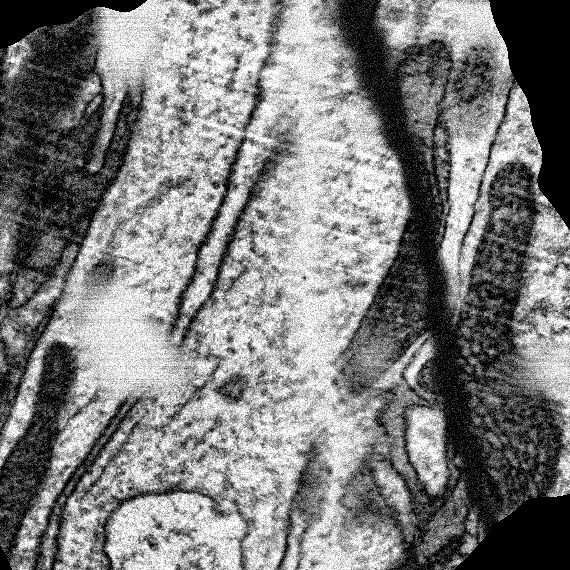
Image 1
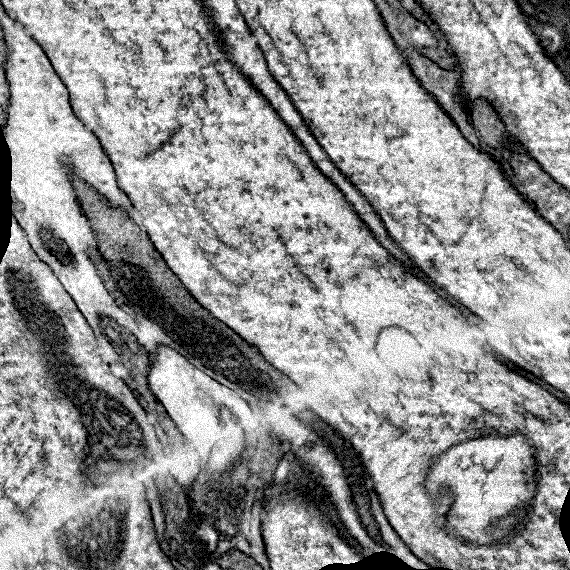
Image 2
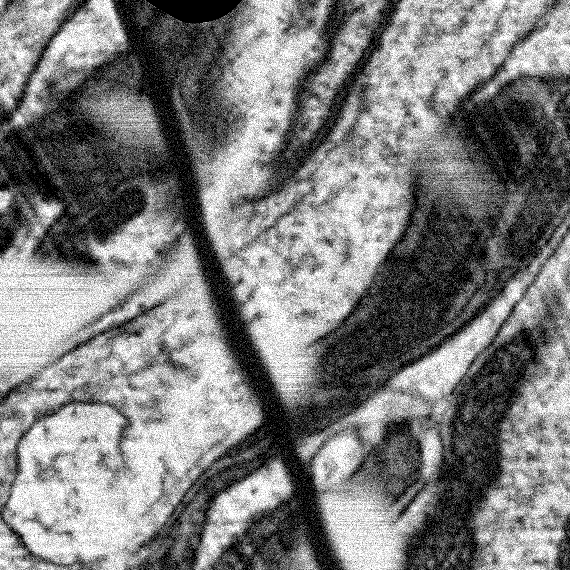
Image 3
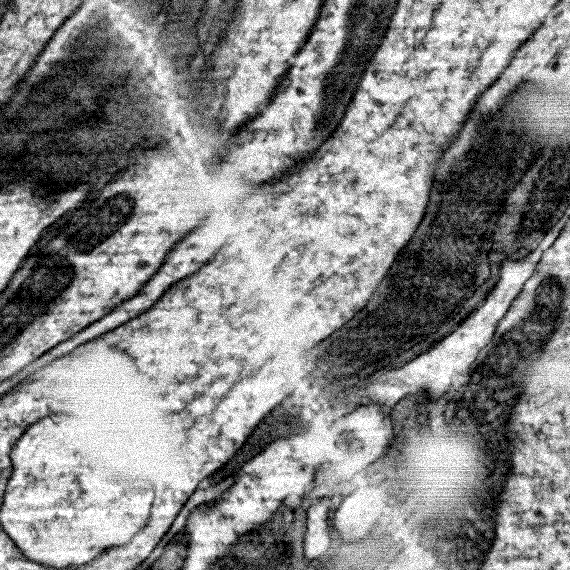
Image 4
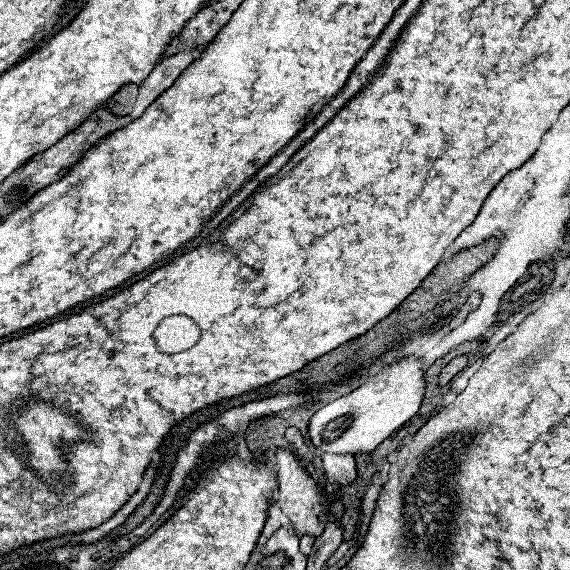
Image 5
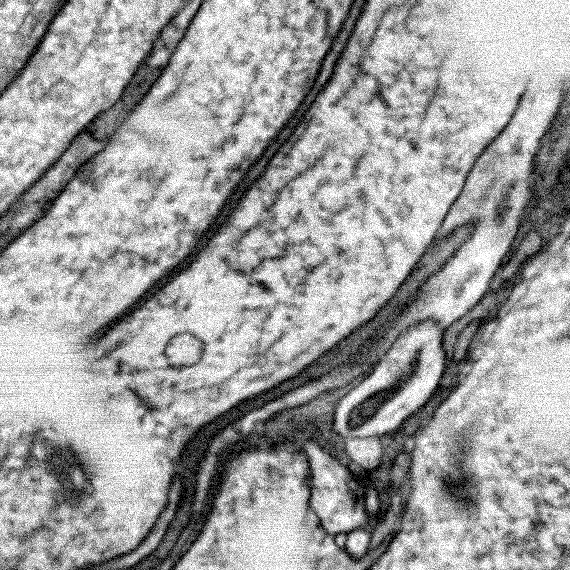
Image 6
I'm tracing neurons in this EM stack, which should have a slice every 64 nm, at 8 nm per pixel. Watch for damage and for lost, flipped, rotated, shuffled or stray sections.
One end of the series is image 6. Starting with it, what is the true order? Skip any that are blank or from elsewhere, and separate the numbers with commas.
6, 5, 2, 1, 4, 3

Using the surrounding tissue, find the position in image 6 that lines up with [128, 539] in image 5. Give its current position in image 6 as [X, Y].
[169, 560]

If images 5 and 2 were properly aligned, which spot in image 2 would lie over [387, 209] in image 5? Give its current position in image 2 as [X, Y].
[206, 188]

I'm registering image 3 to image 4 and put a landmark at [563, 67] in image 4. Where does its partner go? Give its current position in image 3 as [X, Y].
[562, 70]

